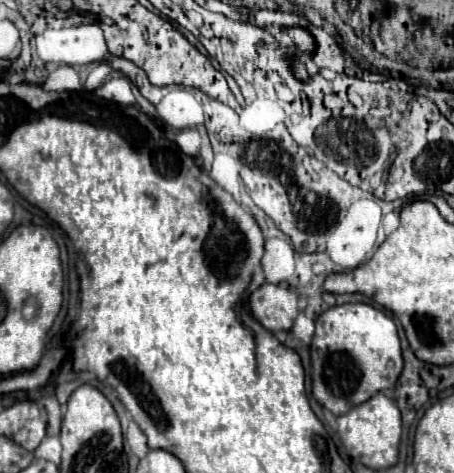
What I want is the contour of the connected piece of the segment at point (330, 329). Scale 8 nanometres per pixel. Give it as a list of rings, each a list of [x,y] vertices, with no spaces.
[[[367,303],[335,305],[315,321],[311,361],[313,395],[325,409],[339,417],[347,413],[349,407],[371,399],[371,395],[395,387],[403,371],[397,325],[381,309]]]

